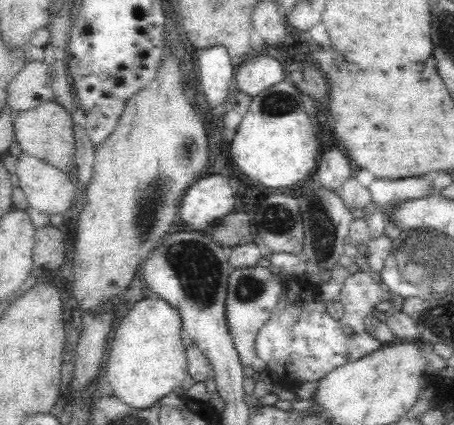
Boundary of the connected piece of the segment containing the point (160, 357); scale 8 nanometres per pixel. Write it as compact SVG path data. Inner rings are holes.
M151 291L150 296L134 303L115 329L114 338L109 344L110 356L105 379L112 386L113 394L128 405L144 409L152 407L168 393L180 391L180 383L189 375L187 347L182 344L180 336L183 327L181 313L160 297L159 293Z

